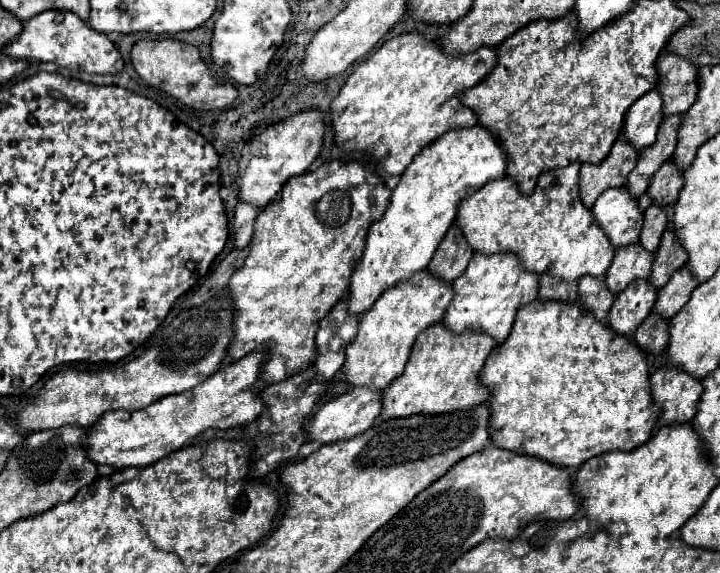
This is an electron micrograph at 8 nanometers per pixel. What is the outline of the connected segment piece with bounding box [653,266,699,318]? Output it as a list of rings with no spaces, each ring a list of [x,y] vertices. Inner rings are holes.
[[[683,266],[679,268],[671,280],[659,290],[659,298],[655,302],[655,312],[661,314],[663,318],[671,318],[677,314],[689,300],[691,292],[699,286],[699,280]]]

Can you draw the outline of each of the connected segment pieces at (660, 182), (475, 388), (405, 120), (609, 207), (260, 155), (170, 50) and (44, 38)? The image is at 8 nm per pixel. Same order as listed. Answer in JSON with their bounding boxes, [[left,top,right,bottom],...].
[[649,160,683,206],[381,322,497,418],[331,30,497,174],[593,186,643,248],[239,108,325,208],[131,40,239,110],[3,10,123,74]]

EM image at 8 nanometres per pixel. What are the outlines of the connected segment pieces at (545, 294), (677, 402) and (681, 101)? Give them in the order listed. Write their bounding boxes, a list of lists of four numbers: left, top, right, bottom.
[[539,274,579,302],[651,367,703,424],[657,54,699,114]]

